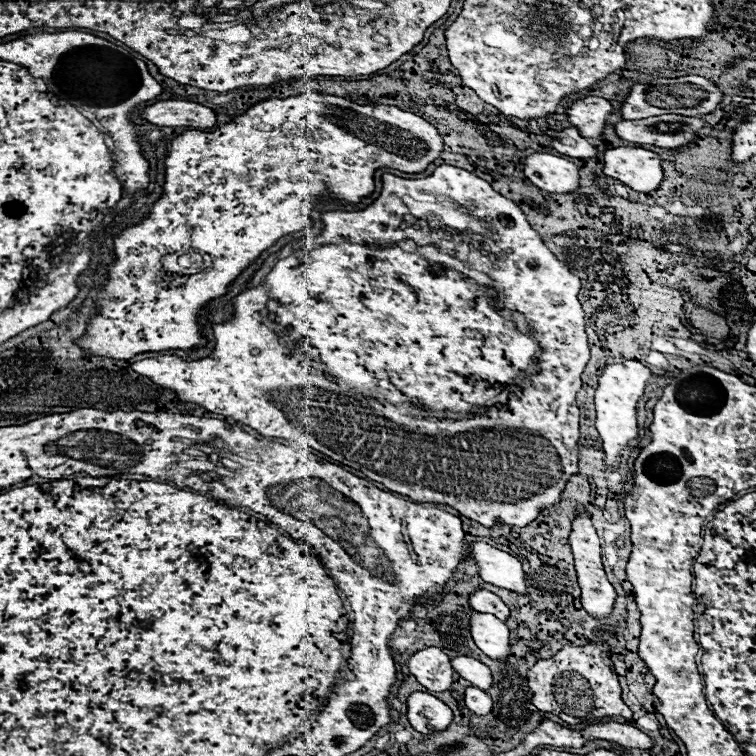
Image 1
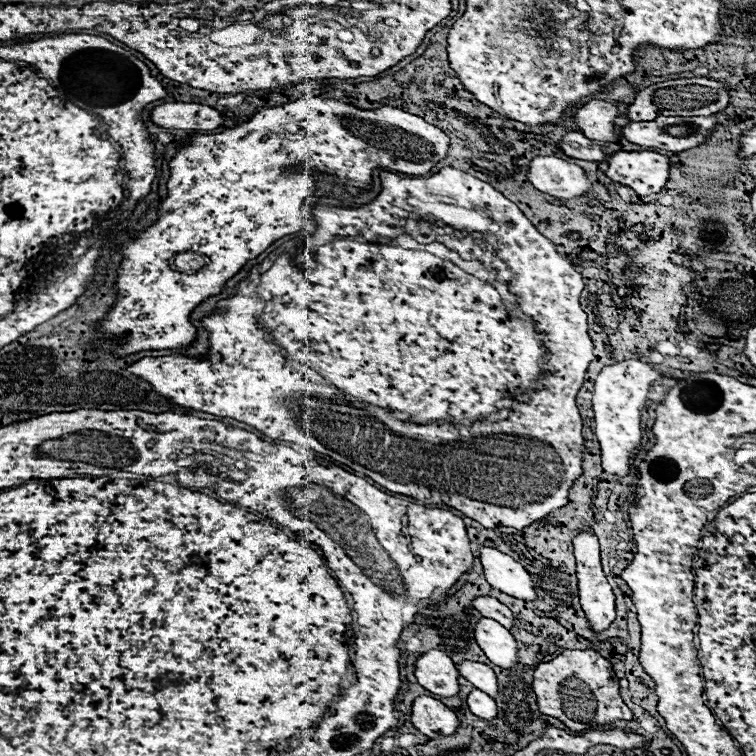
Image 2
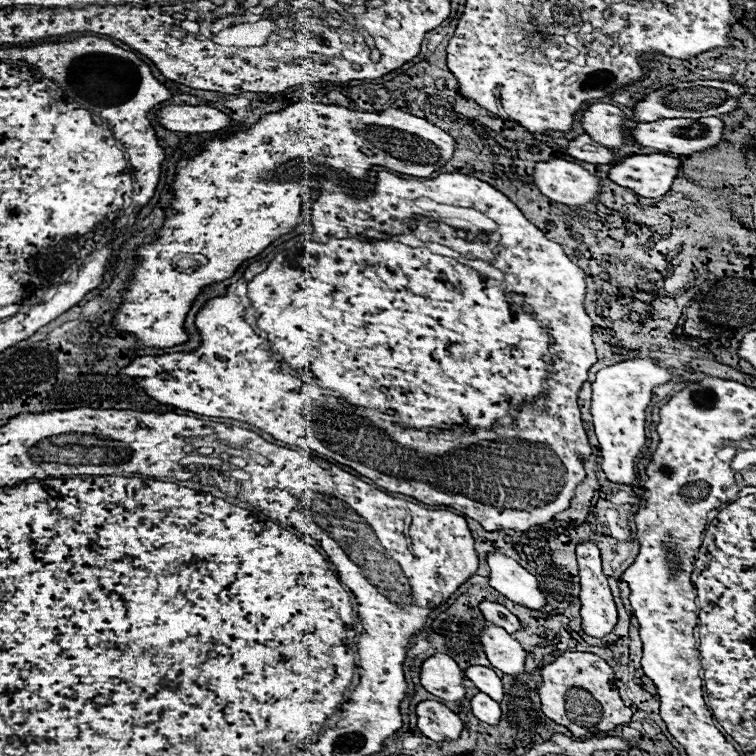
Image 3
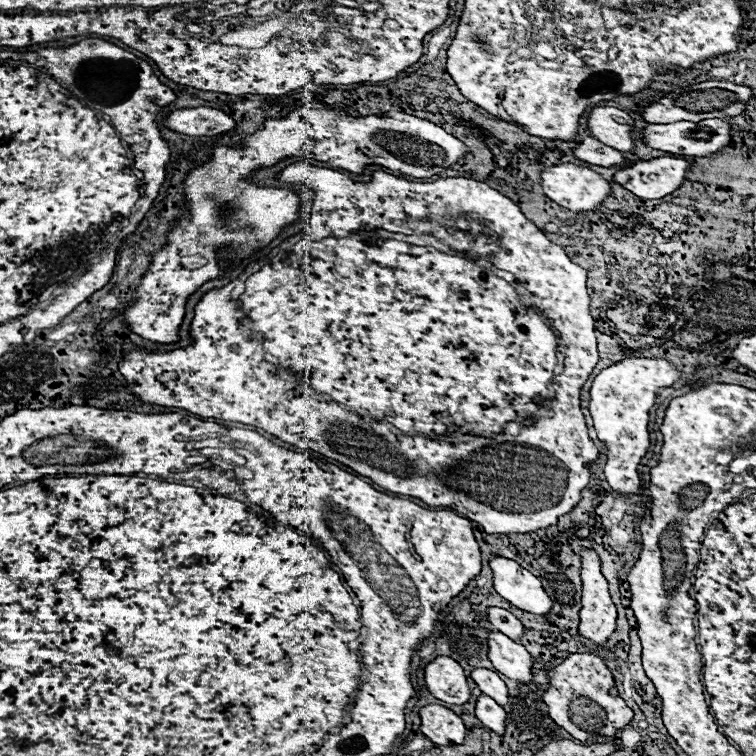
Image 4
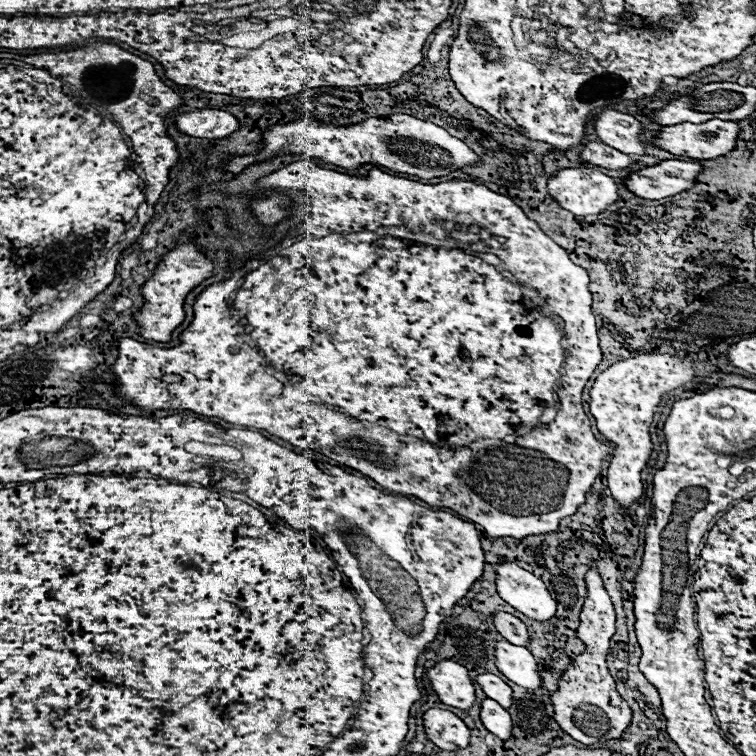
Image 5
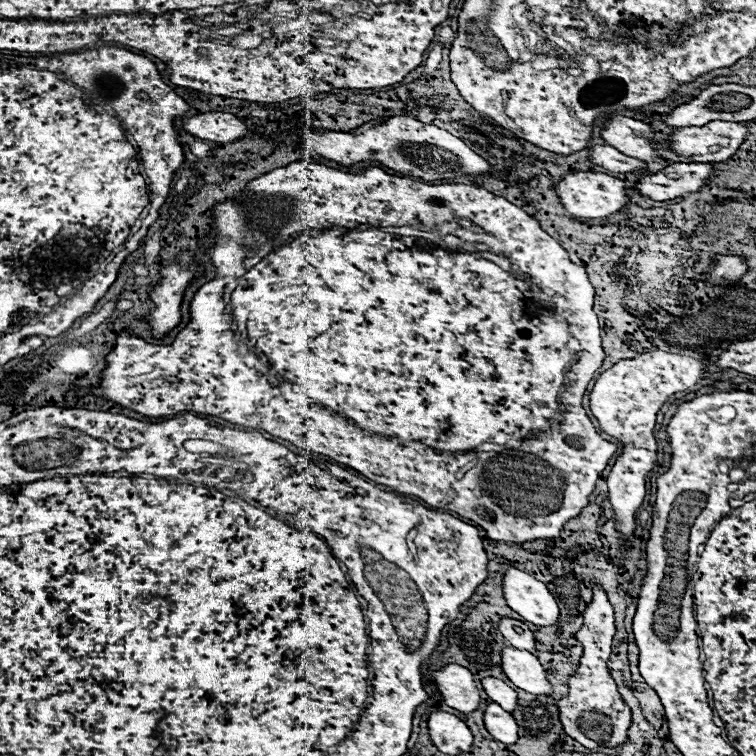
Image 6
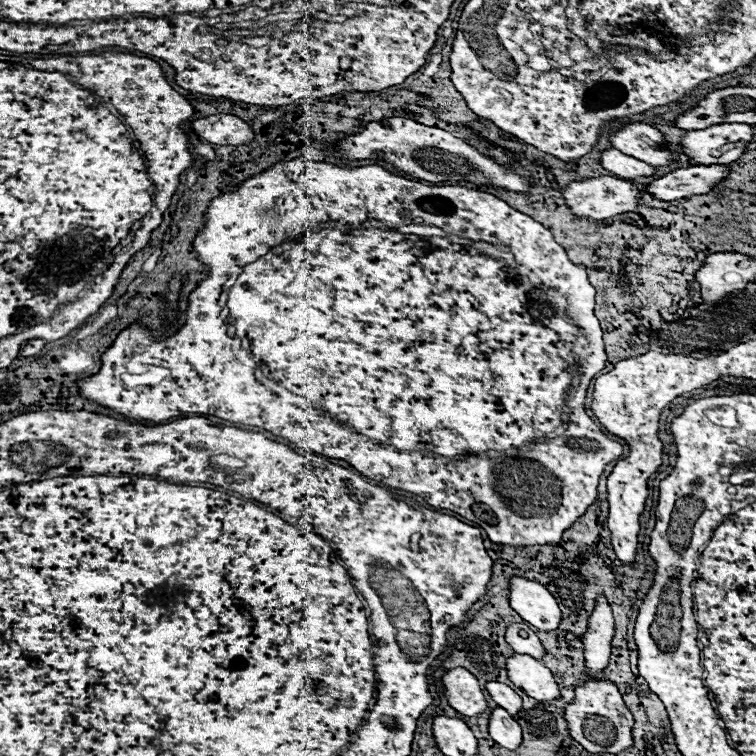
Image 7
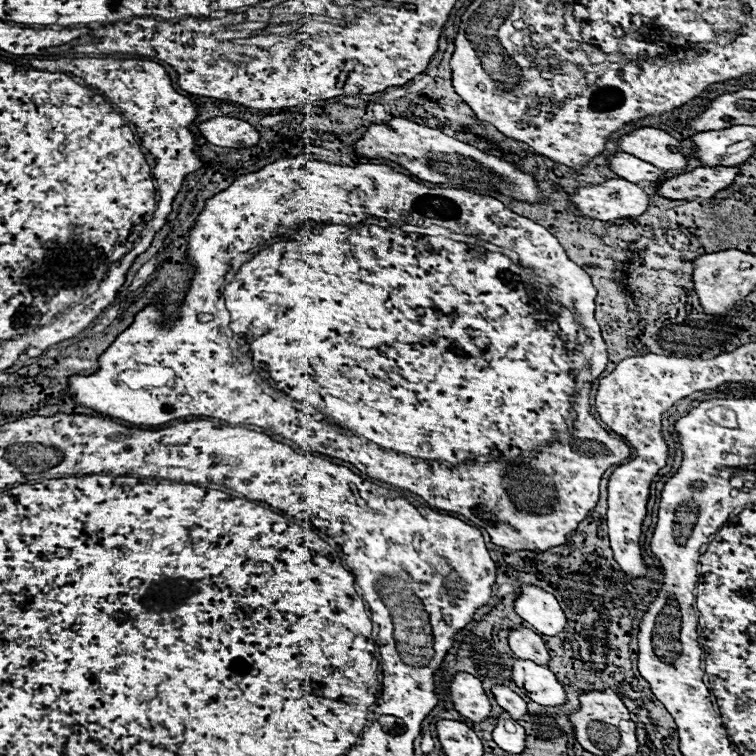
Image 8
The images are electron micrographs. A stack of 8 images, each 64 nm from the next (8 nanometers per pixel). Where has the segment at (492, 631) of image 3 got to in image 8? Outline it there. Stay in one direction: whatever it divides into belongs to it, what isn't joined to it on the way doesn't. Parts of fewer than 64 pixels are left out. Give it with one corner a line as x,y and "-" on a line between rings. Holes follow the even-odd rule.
516,660
512,664
512,680
528,692
528,698
540,706
558,706
566,702
566,692
556,676
532,660

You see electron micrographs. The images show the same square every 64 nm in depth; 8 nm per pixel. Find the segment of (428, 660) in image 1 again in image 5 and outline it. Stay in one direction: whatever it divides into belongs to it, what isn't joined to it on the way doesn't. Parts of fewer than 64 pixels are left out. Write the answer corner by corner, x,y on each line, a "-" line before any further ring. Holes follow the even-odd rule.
440,660
428,670
428,680
438,698
454,708
470,708
474,702
474,686
468,670
454,660

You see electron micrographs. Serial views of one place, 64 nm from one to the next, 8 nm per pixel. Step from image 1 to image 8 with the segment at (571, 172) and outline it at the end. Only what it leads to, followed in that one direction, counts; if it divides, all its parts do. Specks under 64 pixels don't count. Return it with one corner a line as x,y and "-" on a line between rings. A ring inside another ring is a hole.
622,178
606,180
604,184
580,186
572,194
572,204
582,216
590,216
596,220
616,220
616,218
632,218
646,212
650,198
648,194

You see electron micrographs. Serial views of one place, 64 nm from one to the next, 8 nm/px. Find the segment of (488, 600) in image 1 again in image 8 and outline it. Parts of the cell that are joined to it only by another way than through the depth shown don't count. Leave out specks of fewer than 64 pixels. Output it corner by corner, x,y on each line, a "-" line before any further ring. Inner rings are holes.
518,628
518,630
512,630
510,636
508,636
508,642
510,642
510,648
512,652
518,656
518,658
524,658
524,660
532,660
540,666
546,666
550,656
548,656
548,650
542,642
542,638
528,630
528,628

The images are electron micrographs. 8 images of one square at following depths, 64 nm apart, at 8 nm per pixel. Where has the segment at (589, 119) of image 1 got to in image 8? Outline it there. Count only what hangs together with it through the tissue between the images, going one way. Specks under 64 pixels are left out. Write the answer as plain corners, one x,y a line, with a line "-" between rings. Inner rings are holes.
642,126
628,134
624,134
618,140
618,146
622,152
632,154
656,168
662,170
684,170
686,158
674,148
680,148
680,142
674,140
668,132
662,132
658,128

